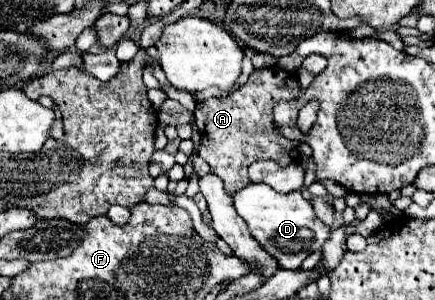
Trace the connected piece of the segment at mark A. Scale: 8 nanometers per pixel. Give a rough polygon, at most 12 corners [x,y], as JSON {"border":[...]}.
{"border":[[254,71],[224,99],[196,103],[200,157],[226,193],[248,165],[286,167],[296,141],[274,131],[272,107],[300,95],[296,73]]}

